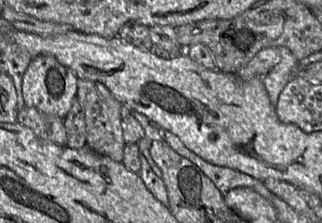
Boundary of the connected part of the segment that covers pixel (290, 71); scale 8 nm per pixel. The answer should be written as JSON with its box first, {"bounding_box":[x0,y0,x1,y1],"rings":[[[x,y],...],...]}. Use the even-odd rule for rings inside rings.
{"bounding_box":[262,47,298,105],"rings":[[[277,47],[280,51],[280,61],[262,77],[271,102],[275,105],[279,95],[292,79],[298,65],[297,58],[285,47]]]}

